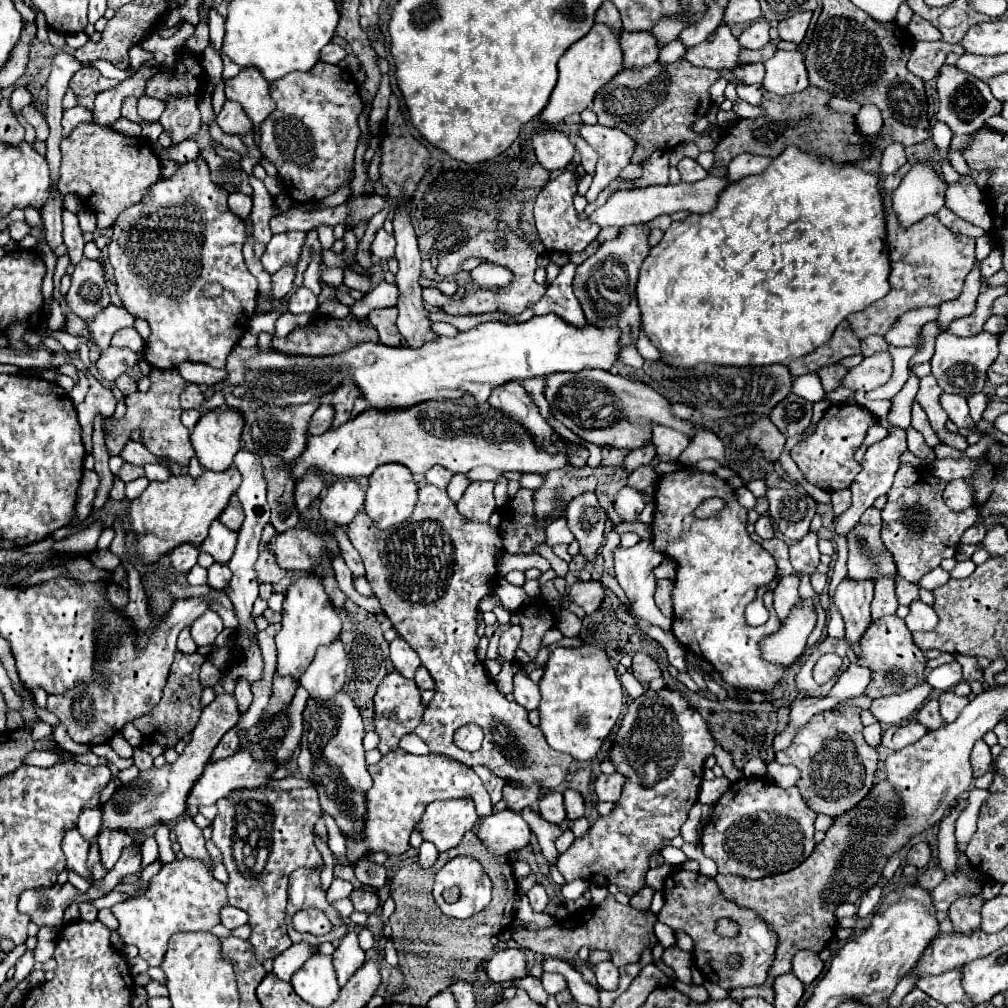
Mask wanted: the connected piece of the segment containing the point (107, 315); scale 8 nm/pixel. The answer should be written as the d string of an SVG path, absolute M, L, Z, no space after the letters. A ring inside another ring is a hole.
M109 304L103 312L99 312L95 316L95 320L87 322L89 326L89 332L93 334L97 346L101 350L105 350L113 338L113 334L121 328L127 328L127 326L133 326L137 318L131 316L131 312L127 312L127 308L123 306L115 306L115 304Z

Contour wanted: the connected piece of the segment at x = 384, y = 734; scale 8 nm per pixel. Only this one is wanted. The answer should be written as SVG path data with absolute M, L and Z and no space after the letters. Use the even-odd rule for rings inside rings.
M391 672L383 678L373 702L375 702L375 732L381 738L379 752L385 756L387 752L399 748L399 740L405 734L411 734L419 726L425 706L421 704L421 692L419 692L417 684L413 680L403 678L399 672Z

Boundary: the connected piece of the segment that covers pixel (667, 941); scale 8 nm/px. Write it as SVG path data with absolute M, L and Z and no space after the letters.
M658 920L654 926L654 933L659 941L659 944L661 944L664 948L668 948L669 946L676 944L674 931L672 932L669 926L659 922Z

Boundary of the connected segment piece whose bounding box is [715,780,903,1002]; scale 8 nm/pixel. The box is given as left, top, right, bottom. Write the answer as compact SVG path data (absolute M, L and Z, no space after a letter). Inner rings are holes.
M889 780L877 782L869 790L869 796L865 796L857 804L857 808L851 808L843 816L833 820L831 828L825 834L825 840L819 842L813 854L797 868L759 880L747 880L725 874L715 876L715 882L719 884L721 894L727 900L739 904L741 908L753 910L779 936L775 960L769 968L765 984L755 988L731 988L729 996L733 1000L741 1002L745 998L759 996L771 1002L773 988L769 982L775 976L791 972L791 960L795 952L799 950L821 952L827 946L827 942L835 936L837 930L835 908L843 902L857 904L859 898L879 882L881 872L887 864L887 858L881 854L883 836L887 836L887 832L893 830L901 820L901 806L903 804L899 800L899 794L895 792L895 788L891 788L891 782Z

